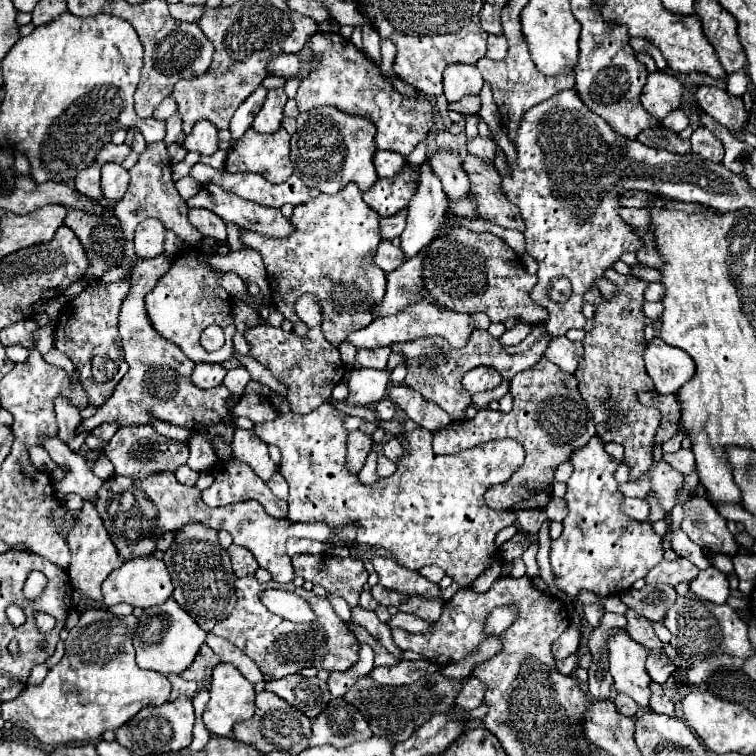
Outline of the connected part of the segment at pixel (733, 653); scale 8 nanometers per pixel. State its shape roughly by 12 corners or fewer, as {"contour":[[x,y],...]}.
{"contour":[[689,590],[662,624],[702,684],[718,666],[740,668],[752,646],[728,604]]}

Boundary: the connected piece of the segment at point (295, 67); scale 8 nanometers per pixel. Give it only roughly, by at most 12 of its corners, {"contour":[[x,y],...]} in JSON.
{"contour":[[280,54],[268,66],[282,78],[300,76],[300,56]]}

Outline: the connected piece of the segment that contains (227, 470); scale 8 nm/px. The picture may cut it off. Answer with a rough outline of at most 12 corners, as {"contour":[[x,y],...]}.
{"contour":[[222,460],[214,484],[200,496],[216,508],[258,500],[270,516],[286,518],[288,504],[274,498],[244,462]]}

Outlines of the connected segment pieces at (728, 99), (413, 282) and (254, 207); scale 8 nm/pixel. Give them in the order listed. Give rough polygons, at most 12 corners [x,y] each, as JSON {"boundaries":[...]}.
{"boundaries":[[[698,86],[694,98],[730,132],[746,126],[742,98],[718,86]],[[418,254],[388,274],[374,318],[398,314],[424,298]],[[216,184],[188,200],[224,222],[266,238],[288,238],[294,224]]]}

